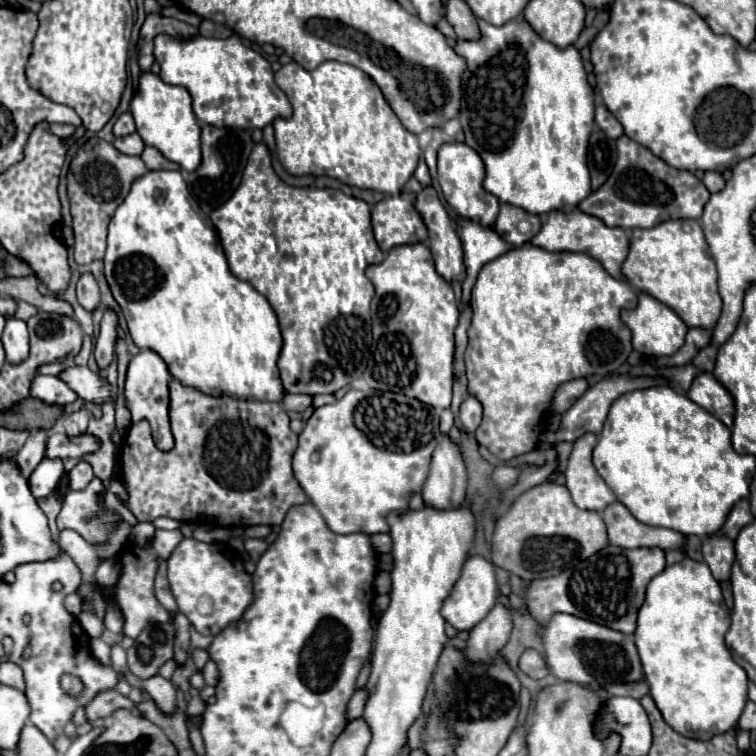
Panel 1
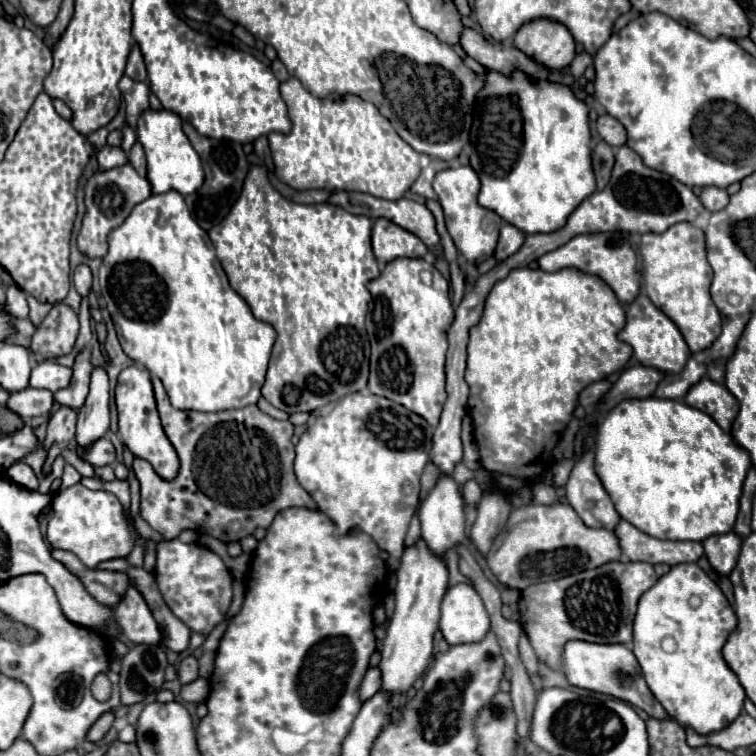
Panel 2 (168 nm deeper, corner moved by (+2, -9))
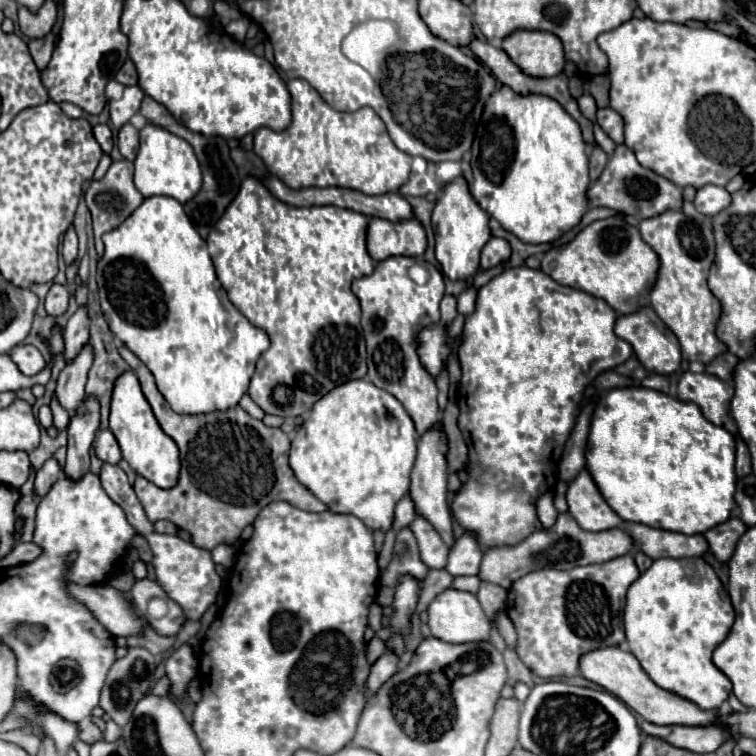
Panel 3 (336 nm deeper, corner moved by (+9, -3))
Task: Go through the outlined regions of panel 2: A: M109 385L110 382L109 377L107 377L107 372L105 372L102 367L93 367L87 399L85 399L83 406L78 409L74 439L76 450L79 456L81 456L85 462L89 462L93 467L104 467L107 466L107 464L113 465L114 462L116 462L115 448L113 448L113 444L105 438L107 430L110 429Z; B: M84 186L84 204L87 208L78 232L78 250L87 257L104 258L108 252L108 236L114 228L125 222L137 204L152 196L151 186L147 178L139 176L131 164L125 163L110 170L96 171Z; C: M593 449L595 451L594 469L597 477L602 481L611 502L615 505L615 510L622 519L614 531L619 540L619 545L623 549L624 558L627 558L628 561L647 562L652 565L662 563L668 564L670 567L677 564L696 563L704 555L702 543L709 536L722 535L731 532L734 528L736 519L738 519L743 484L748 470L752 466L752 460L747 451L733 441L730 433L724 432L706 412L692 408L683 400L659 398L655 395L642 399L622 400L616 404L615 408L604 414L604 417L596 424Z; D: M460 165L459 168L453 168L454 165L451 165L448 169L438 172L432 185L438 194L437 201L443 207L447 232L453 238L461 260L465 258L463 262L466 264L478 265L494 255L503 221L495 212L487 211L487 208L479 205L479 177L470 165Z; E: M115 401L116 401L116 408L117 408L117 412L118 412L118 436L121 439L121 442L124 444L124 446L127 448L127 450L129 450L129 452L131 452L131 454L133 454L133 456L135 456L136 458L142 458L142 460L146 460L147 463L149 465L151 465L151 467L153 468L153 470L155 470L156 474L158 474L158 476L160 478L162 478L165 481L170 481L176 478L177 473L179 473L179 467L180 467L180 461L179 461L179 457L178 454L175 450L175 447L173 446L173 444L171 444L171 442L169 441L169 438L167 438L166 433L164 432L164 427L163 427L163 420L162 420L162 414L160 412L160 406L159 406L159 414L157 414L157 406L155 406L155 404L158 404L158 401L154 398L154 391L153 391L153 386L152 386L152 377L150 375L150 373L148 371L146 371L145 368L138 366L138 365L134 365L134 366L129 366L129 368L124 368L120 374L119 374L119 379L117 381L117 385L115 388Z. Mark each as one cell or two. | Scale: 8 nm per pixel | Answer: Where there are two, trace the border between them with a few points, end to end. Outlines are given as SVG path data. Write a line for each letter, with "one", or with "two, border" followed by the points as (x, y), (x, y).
A: two, border (104, 437), (99, 437), (85, 449), (76, 447)
B: one
C: two, border (622, 520), (626, 519), (648, 535), (663, 539), (694, 540), (701, 543)
D: one
E: one

